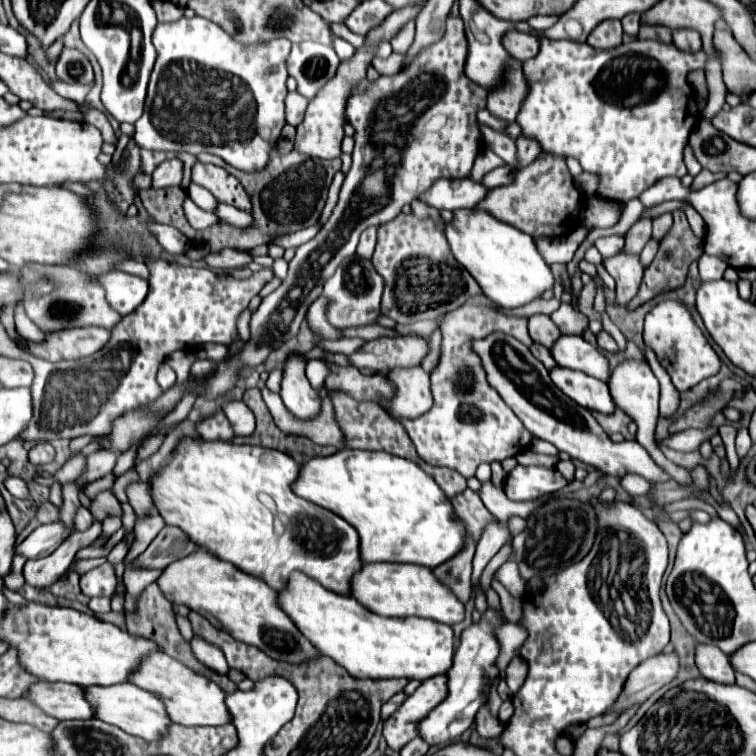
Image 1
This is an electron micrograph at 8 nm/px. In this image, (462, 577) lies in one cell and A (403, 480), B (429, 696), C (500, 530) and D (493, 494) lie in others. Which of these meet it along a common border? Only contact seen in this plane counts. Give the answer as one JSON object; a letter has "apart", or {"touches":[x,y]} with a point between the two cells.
{"A":{"touches":[453,556]},"B":"apart","C":{"touches":[472,567]},"D":"apart"}

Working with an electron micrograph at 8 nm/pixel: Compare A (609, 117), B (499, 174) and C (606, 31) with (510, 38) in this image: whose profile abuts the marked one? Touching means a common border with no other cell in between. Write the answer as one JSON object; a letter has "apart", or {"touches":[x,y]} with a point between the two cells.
{"A":{"touches":[536,54]},"B":"apart","C":"apart"}

